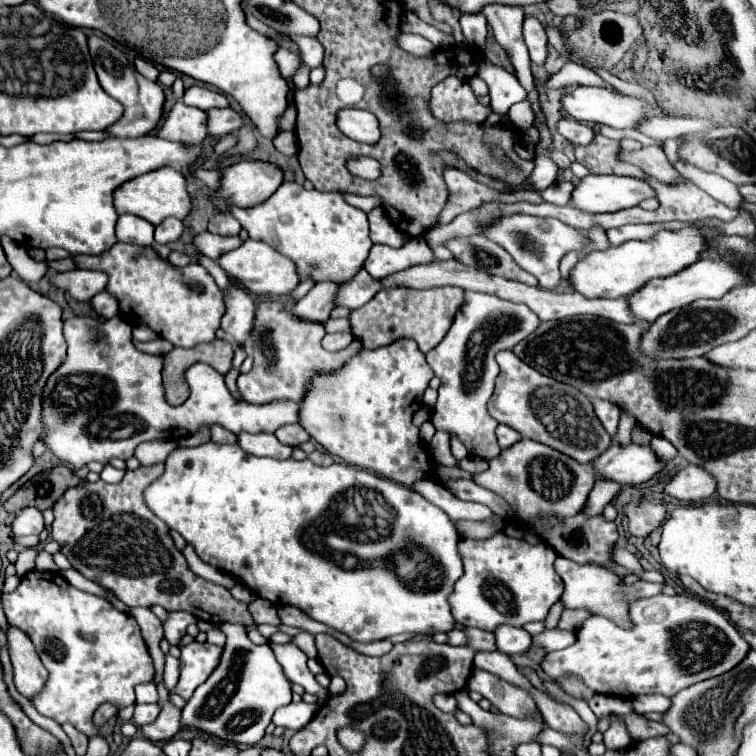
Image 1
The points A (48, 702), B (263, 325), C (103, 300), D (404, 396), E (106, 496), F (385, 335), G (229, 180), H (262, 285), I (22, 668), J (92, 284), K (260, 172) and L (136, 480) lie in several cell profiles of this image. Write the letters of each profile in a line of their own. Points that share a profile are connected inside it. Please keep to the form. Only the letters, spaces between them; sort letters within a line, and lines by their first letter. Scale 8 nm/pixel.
A
B
C
D
E L
F
G K
H
I
J

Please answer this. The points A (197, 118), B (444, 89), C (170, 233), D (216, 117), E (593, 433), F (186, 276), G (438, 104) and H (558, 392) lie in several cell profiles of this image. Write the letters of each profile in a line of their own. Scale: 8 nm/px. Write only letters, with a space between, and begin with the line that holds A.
A
B G
C
D
E H
F

